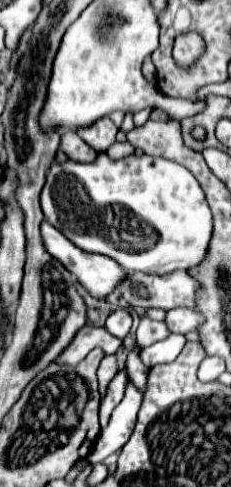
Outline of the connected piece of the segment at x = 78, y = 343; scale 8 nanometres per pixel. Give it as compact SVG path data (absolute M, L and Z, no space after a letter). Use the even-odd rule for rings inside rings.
M86 325L82 327L74 339L70 341L70 345L58 355L56 363L66 363L66 365L76 365L78 361L82 361L90 349L100 347L106 355L112 355L120 349L122 341L114 339L104 327L94 327L94 325Z

